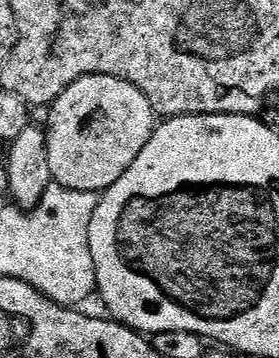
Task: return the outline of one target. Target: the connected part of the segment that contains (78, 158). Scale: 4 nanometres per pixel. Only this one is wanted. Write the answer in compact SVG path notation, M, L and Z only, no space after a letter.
M84 75L71 84L49 108L50 120L44 124L48 165L53 182L73 191L105 193L136 161L156 130L156 112L149 97L123 79L106 75Z

